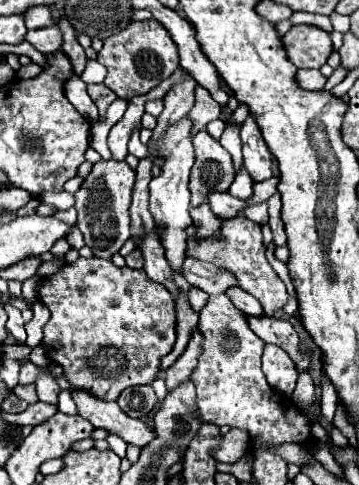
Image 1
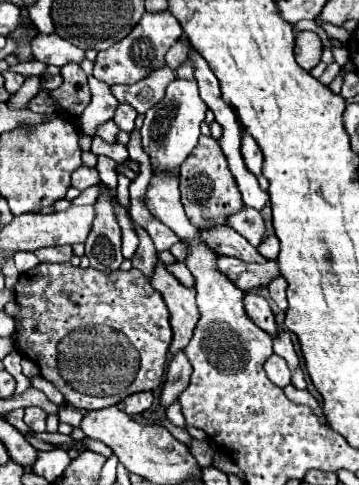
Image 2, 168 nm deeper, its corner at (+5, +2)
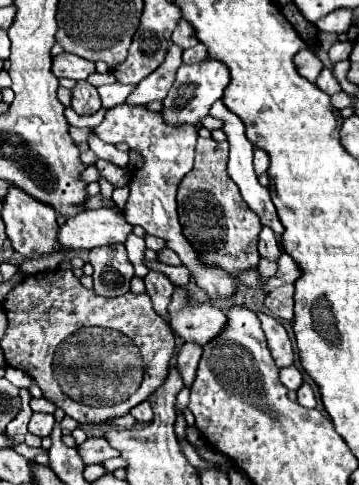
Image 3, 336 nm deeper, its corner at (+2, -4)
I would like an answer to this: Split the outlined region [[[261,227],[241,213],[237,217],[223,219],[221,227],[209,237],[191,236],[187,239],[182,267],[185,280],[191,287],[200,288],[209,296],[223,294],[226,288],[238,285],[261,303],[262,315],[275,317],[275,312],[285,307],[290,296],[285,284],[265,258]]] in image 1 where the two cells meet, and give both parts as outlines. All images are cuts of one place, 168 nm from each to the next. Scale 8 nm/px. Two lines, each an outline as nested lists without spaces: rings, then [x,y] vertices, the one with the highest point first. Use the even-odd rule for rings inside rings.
[[[243,214],[229,219],[223,219],[221,227],[209,237],[191,236],[187,239],[186,258],[197,260],[202,263],[214,264],[214,267],[221,268],[234,276],[237,285],[256,297],[261,303],[262,315],[275,317],[275,312],[282,310],[287,304],[290,296],[285,284],[277,276],[277,272],[272,268],[267,260],[265,244],[263,244],[263,234],[261,228],[252,220],[248,220]]]
[[[185,258],[182,273],[191,287],[200,288],[209,296],[223,294],[226,288],[237,285],[236,279],[229,272],[214,267],[214,264],[202,263],[189,258]]]

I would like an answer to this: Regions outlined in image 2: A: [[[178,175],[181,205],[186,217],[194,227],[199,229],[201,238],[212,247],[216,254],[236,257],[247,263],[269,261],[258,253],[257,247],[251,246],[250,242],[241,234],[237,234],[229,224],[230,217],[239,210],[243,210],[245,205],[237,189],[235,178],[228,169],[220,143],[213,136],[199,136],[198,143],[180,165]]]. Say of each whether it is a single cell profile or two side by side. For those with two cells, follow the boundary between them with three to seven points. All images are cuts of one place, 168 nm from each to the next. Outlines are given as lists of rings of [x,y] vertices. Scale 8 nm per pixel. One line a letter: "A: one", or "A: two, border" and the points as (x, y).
A: two, border (228, 223), (214, 227), (200, 231)

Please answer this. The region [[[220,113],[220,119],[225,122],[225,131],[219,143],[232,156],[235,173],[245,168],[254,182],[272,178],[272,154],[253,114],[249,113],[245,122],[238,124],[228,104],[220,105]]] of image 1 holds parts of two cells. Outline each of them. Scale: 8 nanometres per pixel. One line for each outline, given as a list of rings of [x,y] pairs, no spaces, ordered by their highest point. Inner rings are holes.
[[[228,104],[220,105],[220,119],[225,122],[225,131],[221,135],[219,143],[224,151],[232,156],[232,164],[235,173],[244,168],[244,144],[240,136],[242,124],[234,121],[234,112],[229,110]]]
[[[253,114],[242,123],[240,136],[244,144],[244,168],[254,182],[273,177],[272,154]]]

